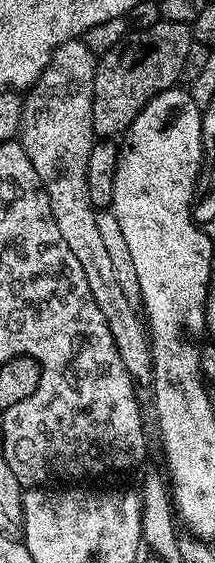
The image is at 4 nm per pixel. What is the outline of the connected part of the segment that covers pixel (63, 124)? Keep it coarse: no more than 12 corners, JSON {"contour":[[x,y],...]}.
{"contour":[[54,51],[24,94],[19,143],[111,327],[161,449],[153,352],[87,195],[98,58]]}

